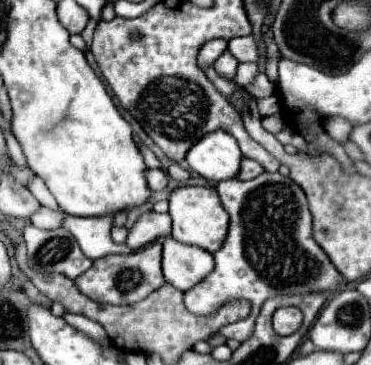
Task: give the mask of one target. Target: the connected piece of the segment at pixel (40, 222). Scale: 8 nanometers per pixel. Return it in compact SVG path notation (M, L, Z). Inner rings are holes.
M42 207L38 213L34 213L34 217L30 217L30 221L42 229L54 229L54 227L62 225L62 213Z

